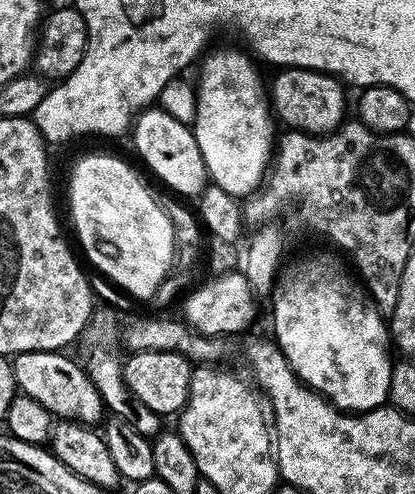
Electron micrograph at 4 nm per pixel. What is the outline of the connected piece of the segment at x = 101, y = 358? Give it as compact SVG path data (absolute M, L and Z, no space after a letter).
M96 311L92 315L91 323L87 325L87 331L81 337L81 345L83 344L83 352L87 355L85 359L85 367L89 378L93 382L93 386L97 386L97 390L101 394L106 411L111 416L120 416L125 422L129 422L129 426L133 426L133 430L137 430L137 434L148 438L154 438L161 431L161 418L153 410L149 410L149 406L145 406L145 402L141 402L141 398L137 398L123 381L123 362L124 357L119 356L119 344L121 348L121 328L115 325L115 316L111 312Z

